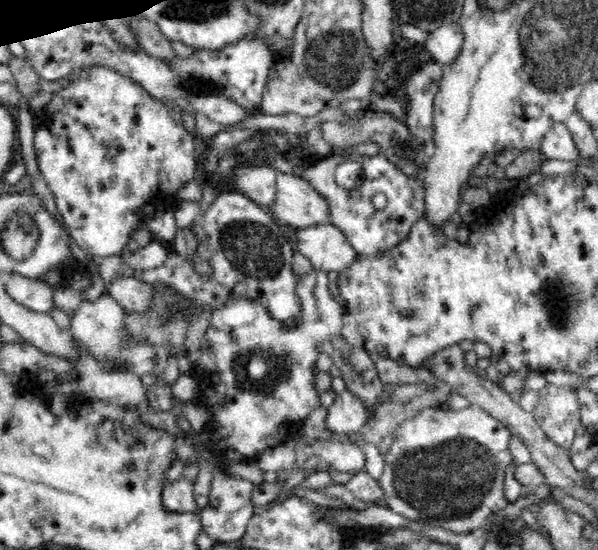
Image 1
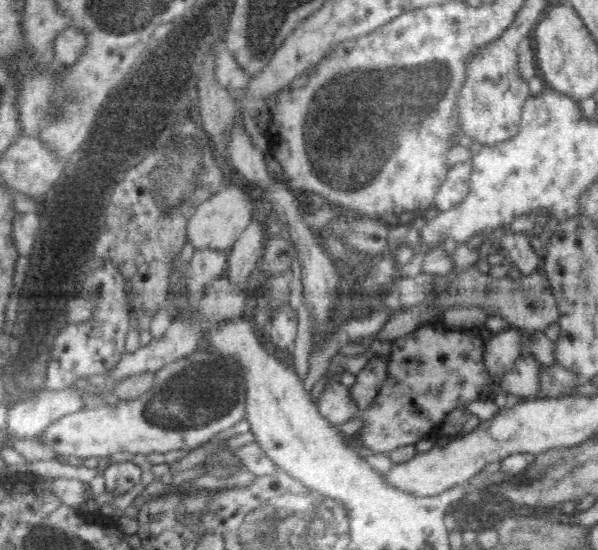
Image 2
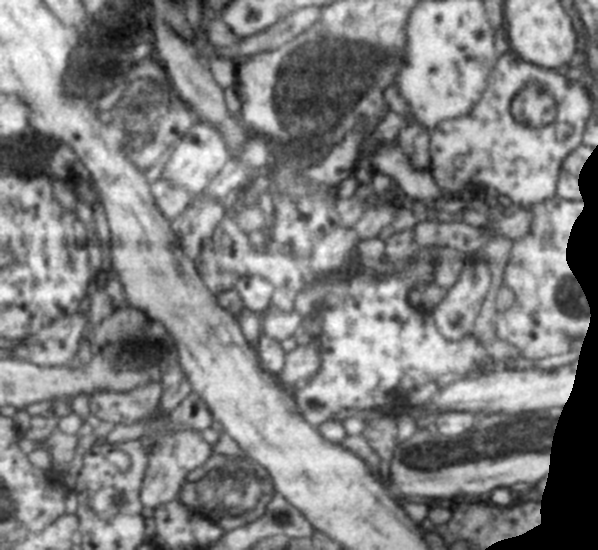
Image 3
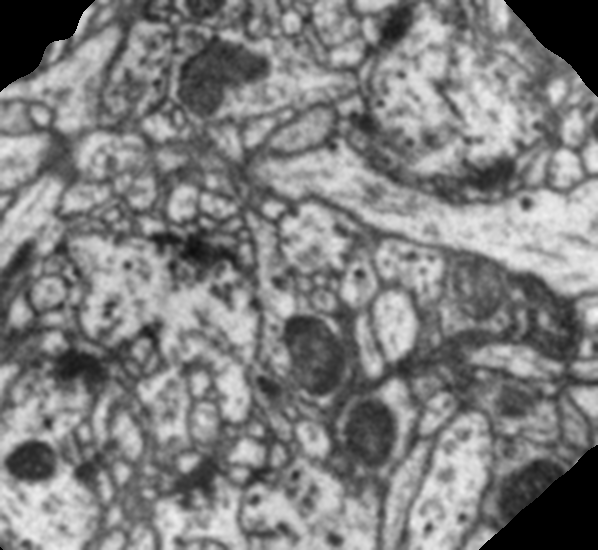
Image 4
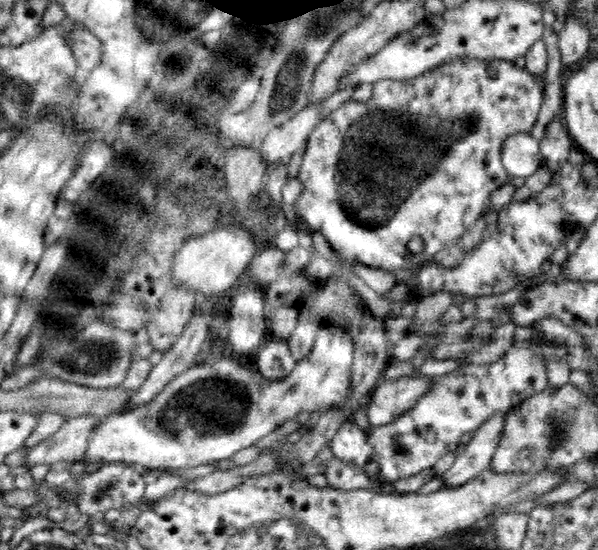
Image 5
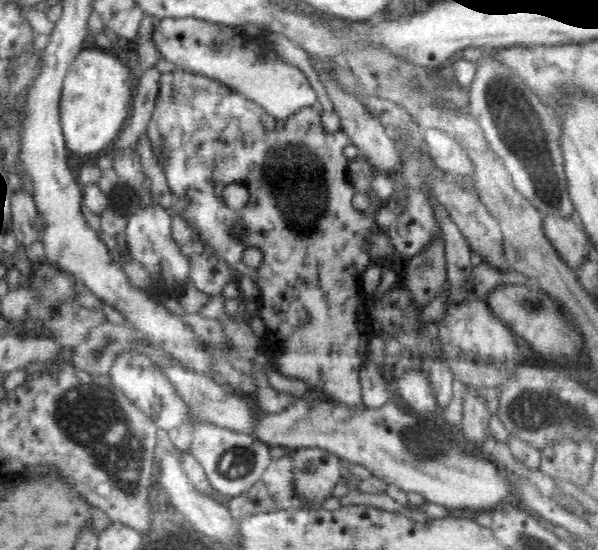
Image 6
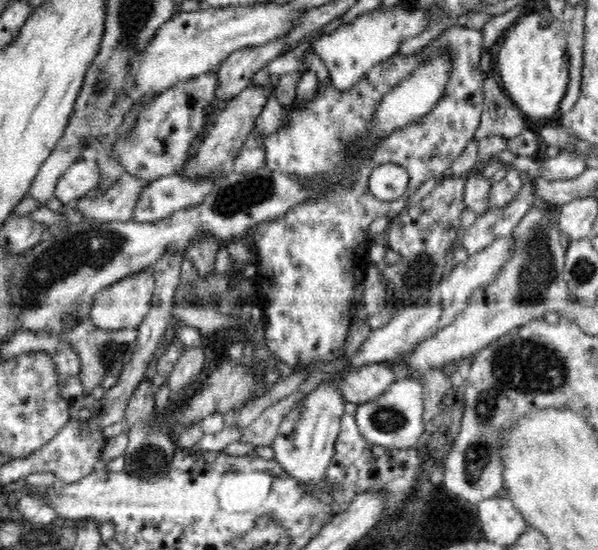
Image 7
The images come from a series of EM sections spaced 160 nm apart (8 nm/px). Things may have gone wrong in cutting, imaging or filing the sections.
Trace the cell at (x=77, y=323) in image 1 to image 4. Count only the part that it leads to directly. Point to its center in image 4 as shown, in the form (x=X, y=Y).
(x=198, y=312)

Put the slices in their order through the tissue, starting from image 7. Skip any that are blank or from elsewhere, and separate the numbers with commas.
7, 6, 5, 2, 3, 4, 1

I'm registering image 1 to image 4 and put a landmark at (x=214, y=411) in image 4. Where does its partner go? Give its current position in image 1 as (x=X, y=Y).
(x=158, y=313)

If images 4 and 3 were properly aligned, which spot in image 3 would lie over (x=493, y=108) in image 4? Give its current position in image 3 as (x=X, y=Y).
(x=0, y=213)

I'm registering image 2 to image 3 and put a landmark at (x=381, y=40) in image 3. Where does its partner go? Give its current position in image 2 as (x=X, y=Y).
(x=415, y=70)

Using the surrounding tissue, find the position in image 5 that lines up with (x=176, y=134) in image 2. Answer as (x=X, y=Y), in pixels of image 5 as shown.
(x=205, y=148)

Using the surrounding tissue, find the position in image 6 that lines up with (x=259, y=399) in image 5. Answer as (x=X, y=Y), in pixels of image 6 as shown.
(x=386, y=431)

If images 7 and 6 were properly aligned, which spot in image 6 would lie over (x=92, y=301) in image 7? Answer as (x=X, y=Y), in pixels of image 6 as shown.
(x=528, y=364)

